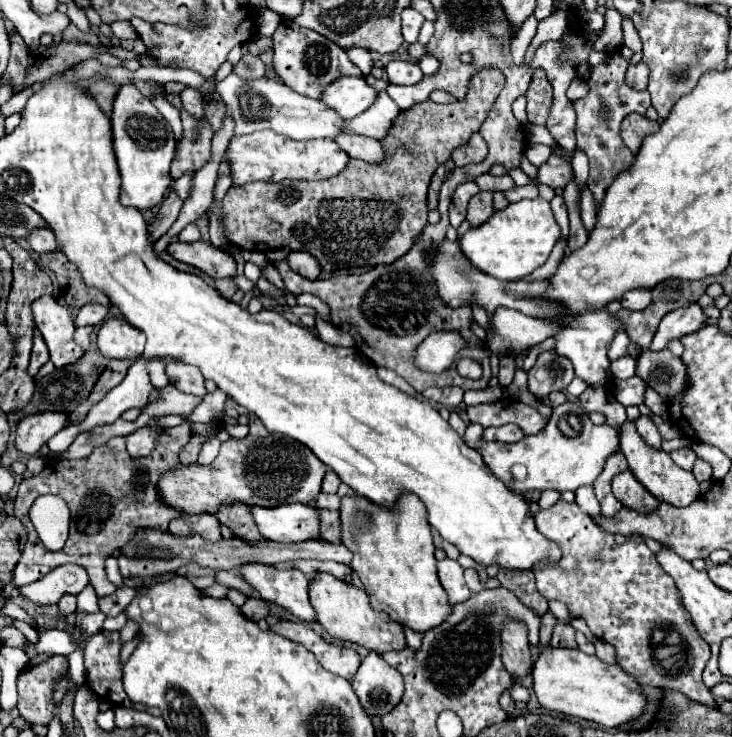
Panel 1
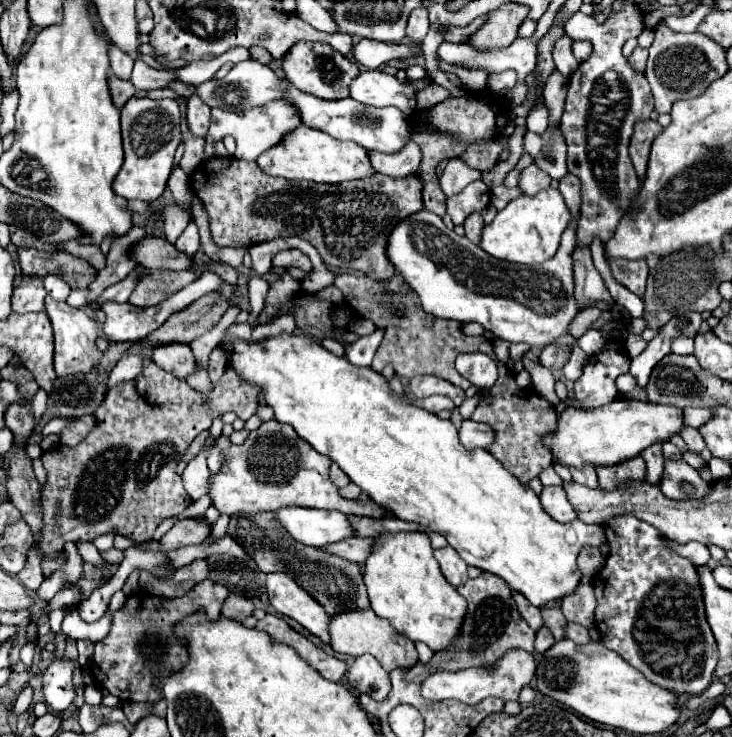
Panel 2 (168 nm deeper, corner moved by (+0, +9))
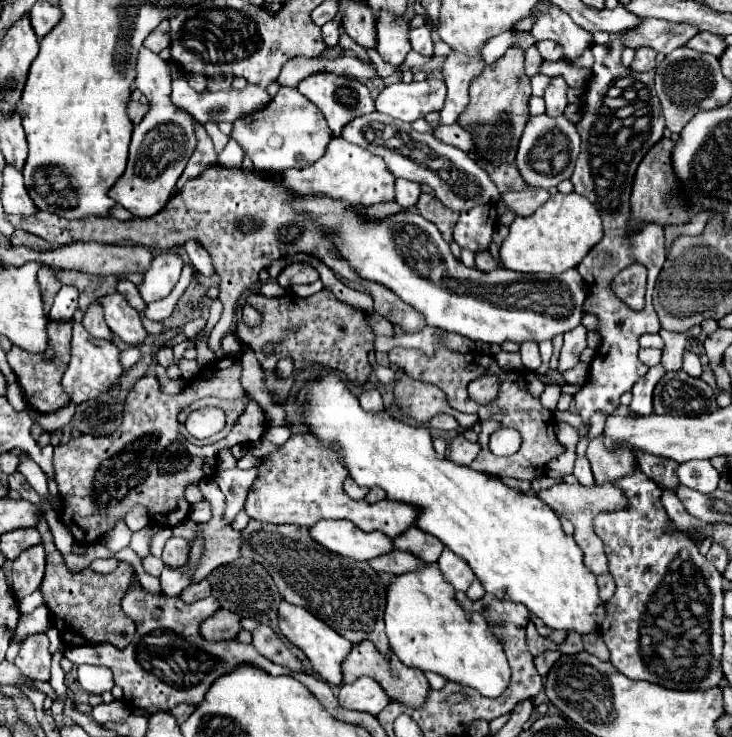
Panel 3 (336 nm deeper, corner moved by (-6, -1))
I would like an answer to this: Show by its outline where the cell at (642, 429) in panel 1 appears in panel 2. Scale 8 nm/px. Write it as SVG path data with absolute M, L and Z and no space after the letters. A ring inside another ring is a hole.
M660 441L652 443L650 447L646 447L646 449L640 453L640 457L644 457L644 461L646 461L646 469L648 469L646 481L656 485L656 483L660 481L662 469L664 469L664 457L662 457L662 445L660 445Z

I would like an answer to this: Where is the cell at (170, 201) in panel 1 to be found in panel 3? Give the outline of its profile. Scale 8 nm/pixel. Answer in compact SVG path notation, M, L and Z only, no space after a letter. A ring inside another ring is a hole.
M92 303L90 309L86 311L84 319L82 319L82 325L84 329L96 337L96 339L108 339L108 341L114 341L114 333L106 327L104 319L102 319L102 307L98 307L98 303Z

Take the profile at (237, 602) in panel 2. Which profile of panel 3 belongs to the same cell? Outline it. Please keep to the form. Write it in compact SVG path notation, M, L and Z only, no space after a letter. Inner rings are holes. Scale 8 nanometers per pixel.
M220 609L212 617L202 621L200 625L200 635L206 641L228 641L234 639L236 633L240 631L240 615L234 615L232 611Z

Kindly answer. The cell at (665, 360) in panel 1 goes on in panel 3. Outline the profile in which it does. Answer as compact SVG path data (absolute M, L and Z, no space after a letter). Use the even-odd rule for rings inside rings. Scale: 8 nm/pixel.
M684 371L666 373L654 387L654 413L658 415L706 415L716 409L712 389Z

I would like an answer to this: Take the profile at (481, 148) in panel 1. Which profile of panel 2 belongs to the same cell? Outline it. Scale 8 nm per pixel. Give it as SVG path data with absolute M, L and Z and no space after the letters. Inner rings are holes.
M482 141L482 143L476 143L476 145L468 145L460 159L466 165L470 165L472 169L490 171L498 163L500 151L502 151L502 147L496 141Z

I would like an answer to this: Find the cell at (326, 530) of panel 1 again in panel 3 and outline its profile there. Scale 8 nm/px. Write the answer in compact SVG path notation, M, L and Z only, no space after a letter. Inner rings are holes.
M416 525L410 527L406 533L402 533L398 539L394 539L394 547L400 551L408 551L412 555L416 553L426 563L436 563L444 549L444 545L438 539L434 539L434 535L424 533Z

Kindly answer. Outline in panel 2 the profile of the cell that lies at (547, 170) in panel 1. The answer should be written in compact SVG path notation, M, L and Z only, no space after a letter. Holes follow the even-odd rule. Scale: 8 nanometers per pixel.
M532 163L530 167L526 167L520 173L520 189L526 195L534 195L542 189L548 189L550 183L552 183L552 177L546 171L542 171L540 167L536 167L536 163Z

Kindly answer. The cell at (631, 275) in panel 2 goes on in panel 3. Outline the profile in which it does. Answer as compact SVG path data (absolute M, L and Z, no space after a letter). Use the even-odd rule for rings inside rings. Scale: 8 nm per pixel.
M642 19L642 27L636 27L634 31L626 31L626 35L618 35L618 39L606 43L606 45L594 45L592 53L594 53L594 65L592 65L592 77L586 85L586 99L582 105L582 119L576 125L578 133L582 137L582 151L576 159L576 167L574 173L570 177L574 191L586 199L590 199L590 203L596 205L602 223L604 223L604 239L590 251L590 255L586 255L586 259L578 265L578 273L582 275L582 279L586 281L586 289L588 289L588 297L584 301L584 313L592 313L598 317L598 335L602 337L600 347L596 349L596 355L590 363L590 379L588 383L582 387L580 393L576 393L574 403L576 409L580 413L580 417L590 423L590 417L594 411L604 411L606 415L612 415L612 411L618 407L620 403L620 395L630 391L634 387L634 383L646 375L648 367L638 359L638 339L644 333L658 333L660 331L660 323L658 323L658 315L652 307L652 291L654 291L654 283L658 273L662 271L664 259L666 259L666 247L664 247L664 229L660 225L642 225L642 231L634 237L626 235L626 223L630 217L630 191L632 191L632 181L634 181L634 173L636 167L640 165L640 161L644 159L644 155L662 139L664 133L664 115L662 115L662 107L658 101L658 95L654 91L654 71L646 71L646 73L636 73L628 67L622 65L620 55L624 47L638 49L638 47L650 47L657 52L665 55L671 53L676 47L685 46L694 35L696 35L696 27L688 25L688 23L670 23L666 19ZM642 261L646 265L648 271L646 284L646 307L644 311L630 311L610 289L610 281L612 277L622 271L624 267L628 267L630 263Z

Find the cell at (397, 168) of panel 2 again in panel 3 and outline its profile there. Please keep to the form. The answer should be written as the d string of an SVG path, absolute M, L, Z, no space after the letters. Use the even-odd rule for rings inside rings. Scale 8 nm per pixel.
M396 179L396 203L400 207L404 207L404 209L416 207L420 193L422 193L422 189L418 183L412 183L408 179Z

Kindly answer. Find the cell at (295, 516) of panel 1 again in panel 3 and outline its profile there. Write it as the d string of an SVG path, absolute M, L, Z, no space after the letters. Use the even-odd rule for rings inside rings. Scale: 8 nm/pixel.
M322 521L310 527L310 535L326 549L352 557L356 561L370 561L378 555L394 551L392 539L380 531L364 533L350 521Z

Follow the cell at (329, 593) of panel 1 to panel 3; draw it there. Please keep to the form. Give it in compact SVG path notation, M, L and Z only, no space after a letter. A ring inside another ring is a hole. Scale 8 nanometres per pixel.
M370 641L358 643L352 649L352 653L346 657L346 663L344 663L344 683L354 683L356 679L360 679L364 675L378 681L380 687L390 697L390 701L396 701L396 703L412 707L412 709L420 709L426 703L426 697L430 691L426 675L422 671L402 667L402 663L398 663L398 657L394 657L394 655L392 655L392 659L382 659L382 655L378 655L378 649Z

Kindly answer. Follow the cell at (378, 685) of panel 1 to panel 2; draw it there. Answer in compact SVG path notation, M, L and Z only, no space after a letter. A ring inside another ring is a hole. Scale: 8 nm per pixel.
M372 655L356 657L346 673L346 683L358 693L366 693L376 701L384 701L392 689L390 673Z

